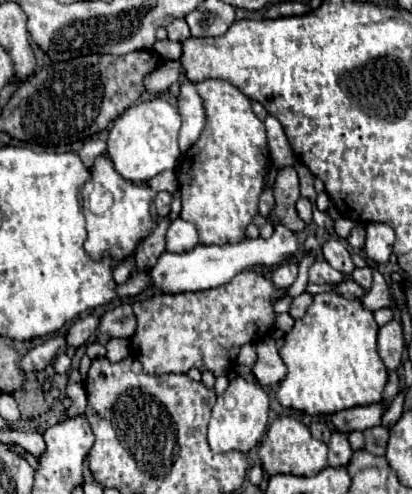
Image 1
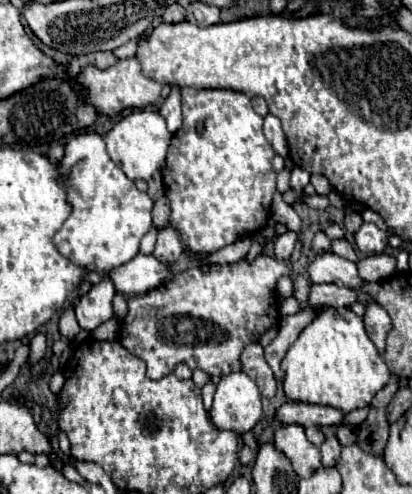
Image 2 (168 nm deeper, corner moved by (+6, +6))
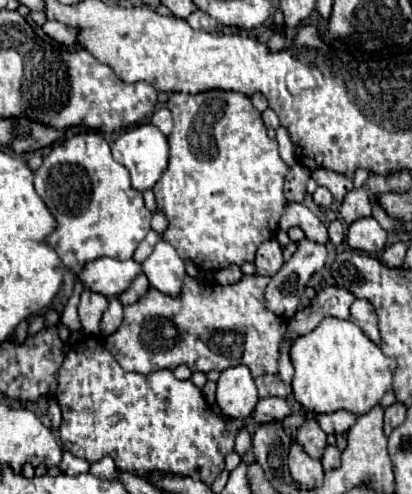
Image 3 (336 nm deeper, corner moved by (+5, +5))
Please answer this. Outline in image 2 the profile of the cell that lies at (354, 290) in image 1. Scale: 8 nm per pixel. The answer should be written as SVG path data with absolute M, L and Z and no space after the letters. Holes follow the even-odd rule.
M376 254L360 260L360 276L370 282L384 280L392 276L394 270L396 270L396 258L388 254Z

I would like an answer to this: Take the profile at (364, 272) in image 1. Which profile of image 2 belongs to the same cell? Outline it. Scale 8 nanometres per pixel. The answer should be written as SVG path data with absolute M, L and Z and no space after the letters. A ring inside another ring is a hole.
M340 238L340 240L332 240L332 252L338 254L338 256L344 256L352 262L356 262L356 254L354 254L354 248L350 246L350 242L346 238Z

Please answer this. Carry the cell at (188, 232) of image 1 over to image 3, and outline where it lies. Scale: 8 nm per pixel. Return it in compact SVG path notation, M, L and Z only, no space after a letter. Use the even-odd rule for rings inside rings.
M159 239L153 253L143 263L143 273L147 275L151 287L177 297L183 285L185 267L183 267L183 259L177 255L173 245Z

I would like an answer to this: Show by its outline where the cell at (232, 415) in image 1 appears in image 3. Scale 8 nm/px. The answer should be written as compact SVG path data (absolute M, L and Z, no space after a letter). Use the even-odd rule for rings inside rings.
M237 365L221 373L217 381L217 405L227 417L249 419L257 403L257 387L245 365Z

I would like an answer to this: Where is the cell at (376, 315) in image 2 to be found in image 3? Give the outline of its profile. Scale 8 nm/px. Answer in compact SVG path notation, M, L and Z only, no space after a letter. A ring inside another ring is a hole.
M355 299L355 303L351 305L351 321L355 321L373 343L381 341L377 327L377 313L367 299Z

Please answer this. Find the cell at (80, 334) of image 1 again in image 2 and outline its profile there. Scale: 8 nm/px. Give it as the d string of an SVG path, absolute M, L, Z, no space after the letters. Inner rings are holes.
M104 278L100 284L92 286L92 290L88 294L84 294L76 306L76 318L78 318L80 328L94 330L102 322L110 320L110 316L114 314L114 310L112 310L114 294L116 294L116 290L112 288L112 282L108 278Z

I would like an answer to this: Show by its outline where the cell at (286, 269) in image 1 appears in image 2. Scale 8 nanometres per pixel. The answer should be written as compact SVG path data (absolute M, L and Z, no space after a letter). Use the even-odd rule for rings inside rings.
M288 230L286 234L278 236L276 238L276 244L274 244L274 252L276 252L276 258L290 258L292 250L294 250L294 244L296 244L296 238L298 234Z

